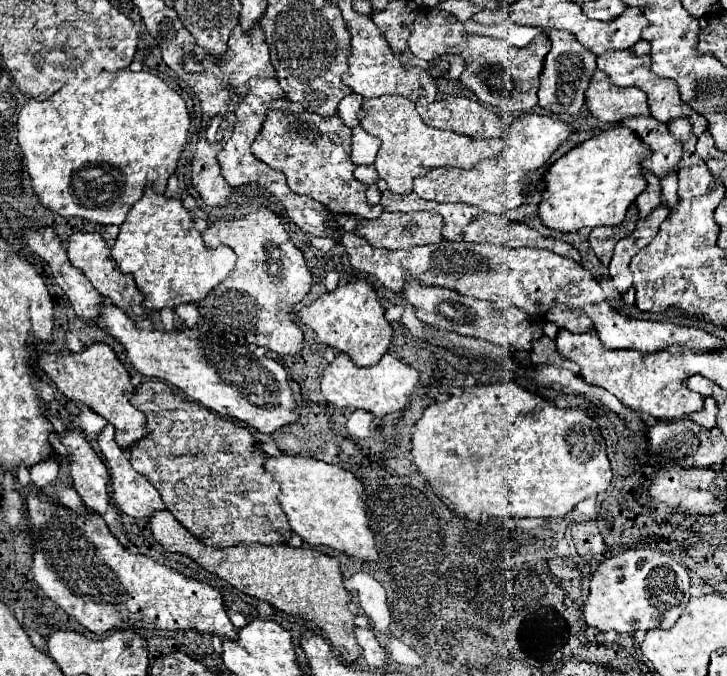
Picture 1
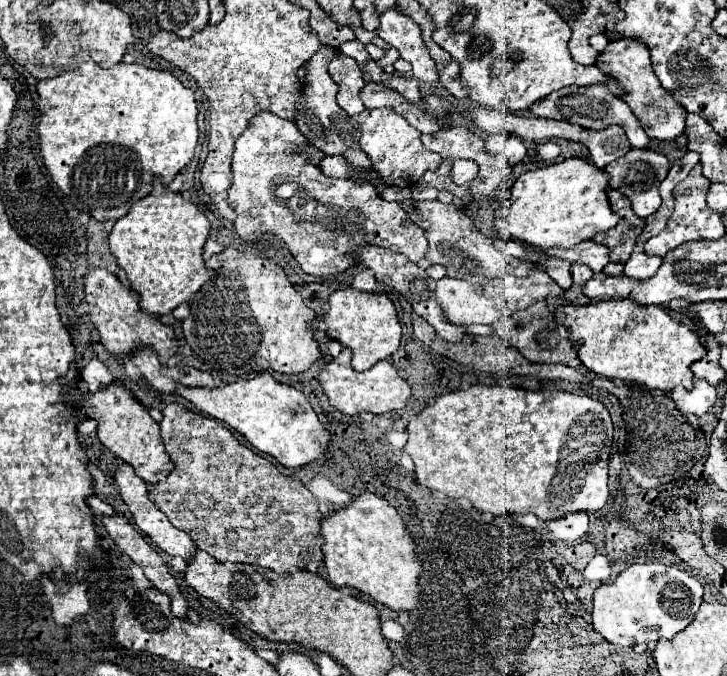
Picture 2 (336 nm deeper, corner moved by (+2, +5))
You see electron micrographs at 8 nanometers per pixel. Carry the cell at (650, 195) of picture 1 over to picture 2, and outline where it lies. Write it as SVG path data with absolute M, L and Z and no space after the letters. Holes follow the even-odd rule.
M630 149L622 159L610 163L604 171L610 175L608 185L612 189L622 191L632 201L632 209L636 211L636 215L646 219L648 215L652 215L660 207L658 187L664 181L668 169L670 169L670 161L664 153L660 153L656 149Z

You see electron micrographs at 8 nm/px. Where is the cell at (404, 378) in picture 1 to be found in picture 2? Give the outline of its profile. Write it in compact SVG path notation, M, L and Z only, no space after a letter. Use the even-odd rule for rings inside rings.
M344 349L336 359L332 359L326 369L318 375L318 381L324 389L324 393L330 399L330 405L338 409L344 415L358 415L362 411L370 413L388 413L402 409L410 397L410 385L398 375L396 367L390 361L378 361L372 369L366 373L358 373L350 365L350 349Z

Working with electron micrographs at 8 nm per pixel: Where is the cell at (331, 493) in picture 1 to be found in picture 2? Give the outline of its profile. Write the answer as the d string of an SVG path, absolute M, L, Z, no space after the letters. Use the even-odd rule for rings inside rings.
M360 493L346 509L332 511L328 519L322 519L322 537L324 537L324 565L328 569L328 579L336 587L352 587L372 597L374 601L386 605L392 611L412 611L420 603L420 573L422 563L414 553L414 541L408 533L404 519L398 511L374 493Z

